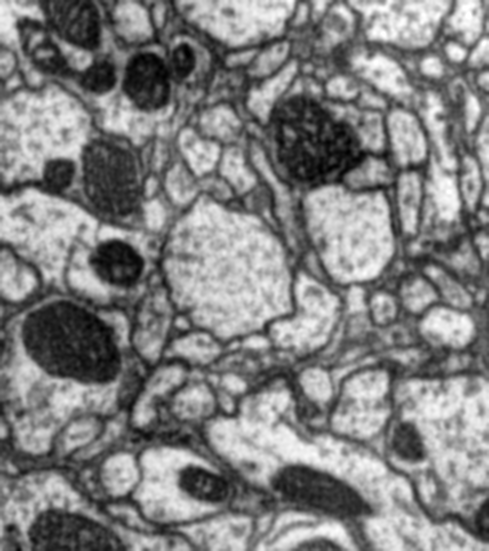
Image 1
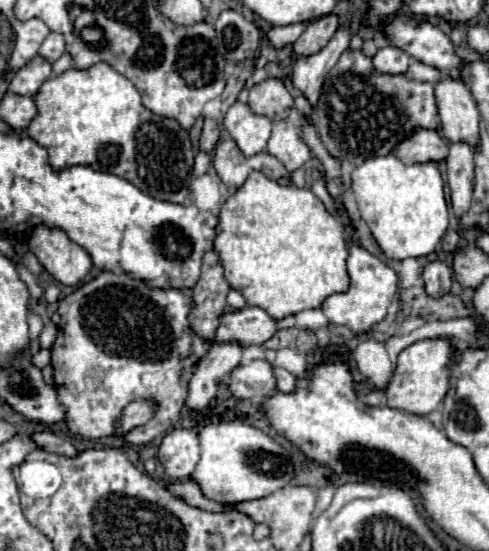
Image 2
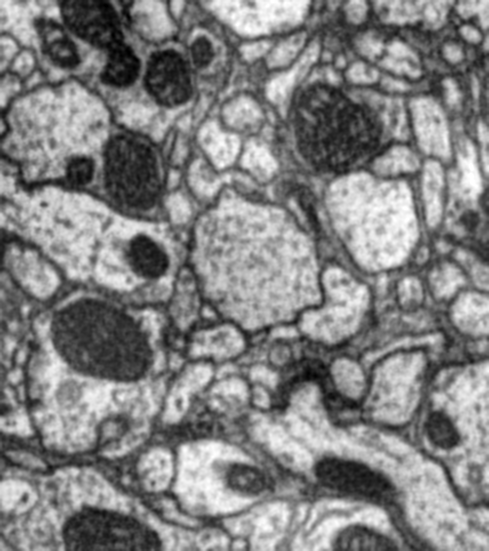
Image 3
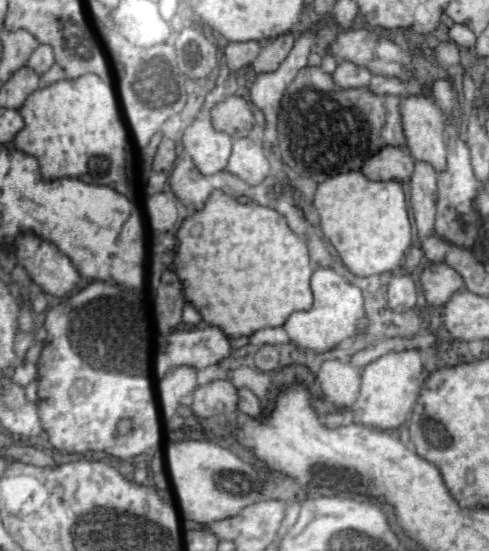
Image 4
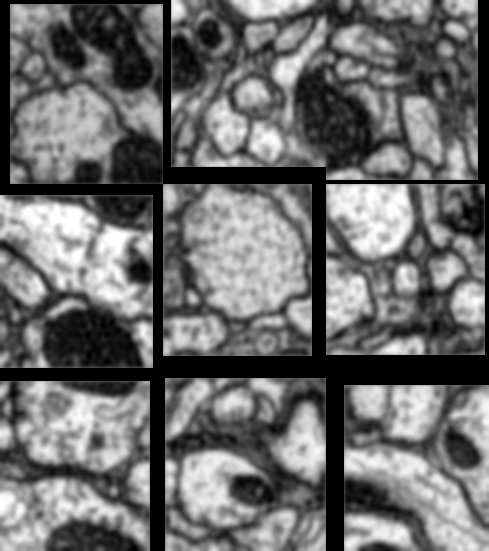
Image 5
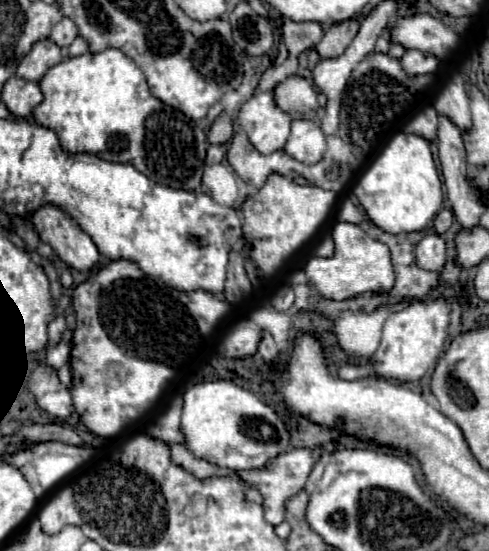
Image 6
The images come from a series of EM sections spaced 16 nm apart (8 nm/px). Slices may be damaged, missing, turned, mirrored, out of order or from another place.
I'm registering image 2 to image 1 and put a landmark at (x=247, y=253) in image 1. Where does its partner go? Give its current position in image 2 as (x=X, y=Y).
(x=299, y=229)

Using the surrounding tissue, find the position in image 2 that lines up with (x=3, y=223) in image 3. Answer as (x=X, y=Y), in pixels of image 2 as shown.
(x=31, y=206)

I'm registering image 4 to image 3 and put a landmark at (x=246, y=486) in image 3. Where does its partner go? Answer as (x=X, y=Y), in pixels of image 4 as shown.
(x=232, y=489)

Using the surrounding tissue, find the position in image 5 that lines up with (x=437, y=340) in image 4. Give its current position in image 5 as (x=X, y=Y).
(x=440, y=326)

